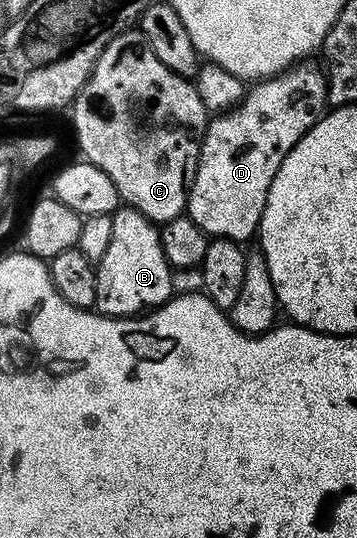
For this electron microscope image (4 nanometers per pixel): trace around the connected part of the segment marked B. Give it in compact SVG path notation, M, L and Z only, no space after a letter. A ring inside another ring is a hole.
M120 206L111 216L113 234L109 250L98 260L95 268L96 300L94 311L102 316L138 316L152 308L160 308L171 299L173 269L165 258L159 228L154 220L145 218L136 208Z

